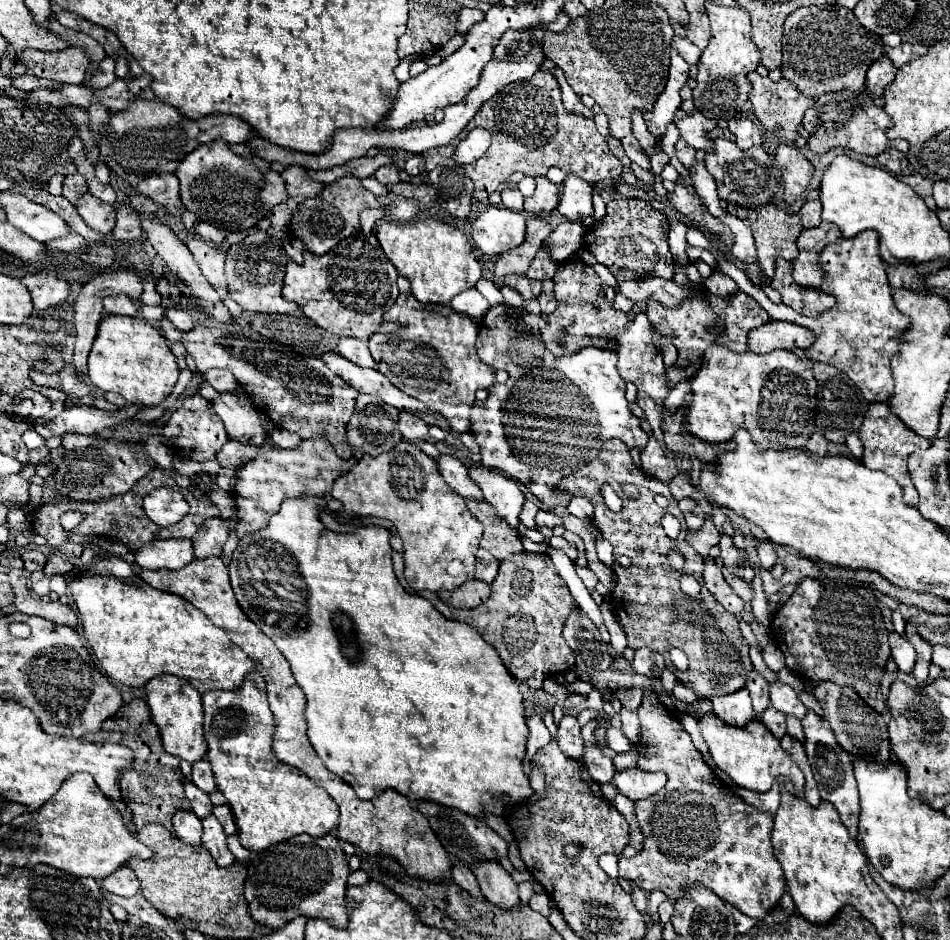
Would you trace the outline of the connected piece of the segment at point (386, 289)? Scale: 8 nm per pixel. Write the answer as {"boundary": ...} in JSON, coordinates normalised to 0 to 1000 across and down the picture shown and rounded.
{"boundary":[[[376,247],[359,255],[351,266],[334,272],[325,266],[319,268],[321,279],[304,279],[300,285],[298,317],[317,326],[334,347],[353,357],[388,360],[393,353],[416,353],[416,345],[405,343],[403,334],[418,319],[418,285],[405,272],[395,249],[384,251]]]}

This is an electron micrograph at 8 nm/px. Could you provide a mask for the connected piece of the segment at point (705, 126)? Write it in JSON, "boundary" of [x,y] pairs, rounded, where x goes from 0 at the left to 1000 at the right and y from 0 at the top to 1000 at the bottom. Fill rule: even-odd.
{"boundary":[[[715,115],[711,119],[711,134],[715,136],[717,145],[721,147],[721,151],[734,160],[742,160],[748,162],[748,149],[742,145],[742,140],[751,138],[755,134],[755,128],[742,126],[738,119],[721,119],[719,115]]]}

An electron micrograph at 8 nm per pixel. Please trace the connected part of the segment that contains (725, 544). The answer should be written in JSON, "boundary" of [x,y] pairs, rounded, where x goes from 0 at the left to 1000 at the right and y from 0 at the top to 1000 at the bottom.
{"boundary":[[[759,568],[757,583],[759,583],[759,594],[761,594],[761,600],[763,600],[765,604],[774,606],[774,604],[780,600],[780,589],[778,589],[778,585],[774,583],[772,572],[769,572],[767,568]]]}

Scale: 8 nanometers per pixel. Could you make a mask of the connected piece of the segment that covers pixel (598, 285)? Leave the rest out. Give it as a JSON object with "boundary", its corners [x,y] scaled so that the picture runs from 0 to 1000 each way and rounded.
{"boundary":[[[607,272],[597,274],[588,281],[582,300],[584,300],[584,317],[588,326],[582,334],[569,336],[567,351],[574,368],[584,379],[599,379],[620,368],[641,370],[641,366],[645,364],[643,360],[647,360],[652,351],[658,350],[662,343],[660,333],[645,328],[647,309],[636,302],[628,294],[628,289]]]}

